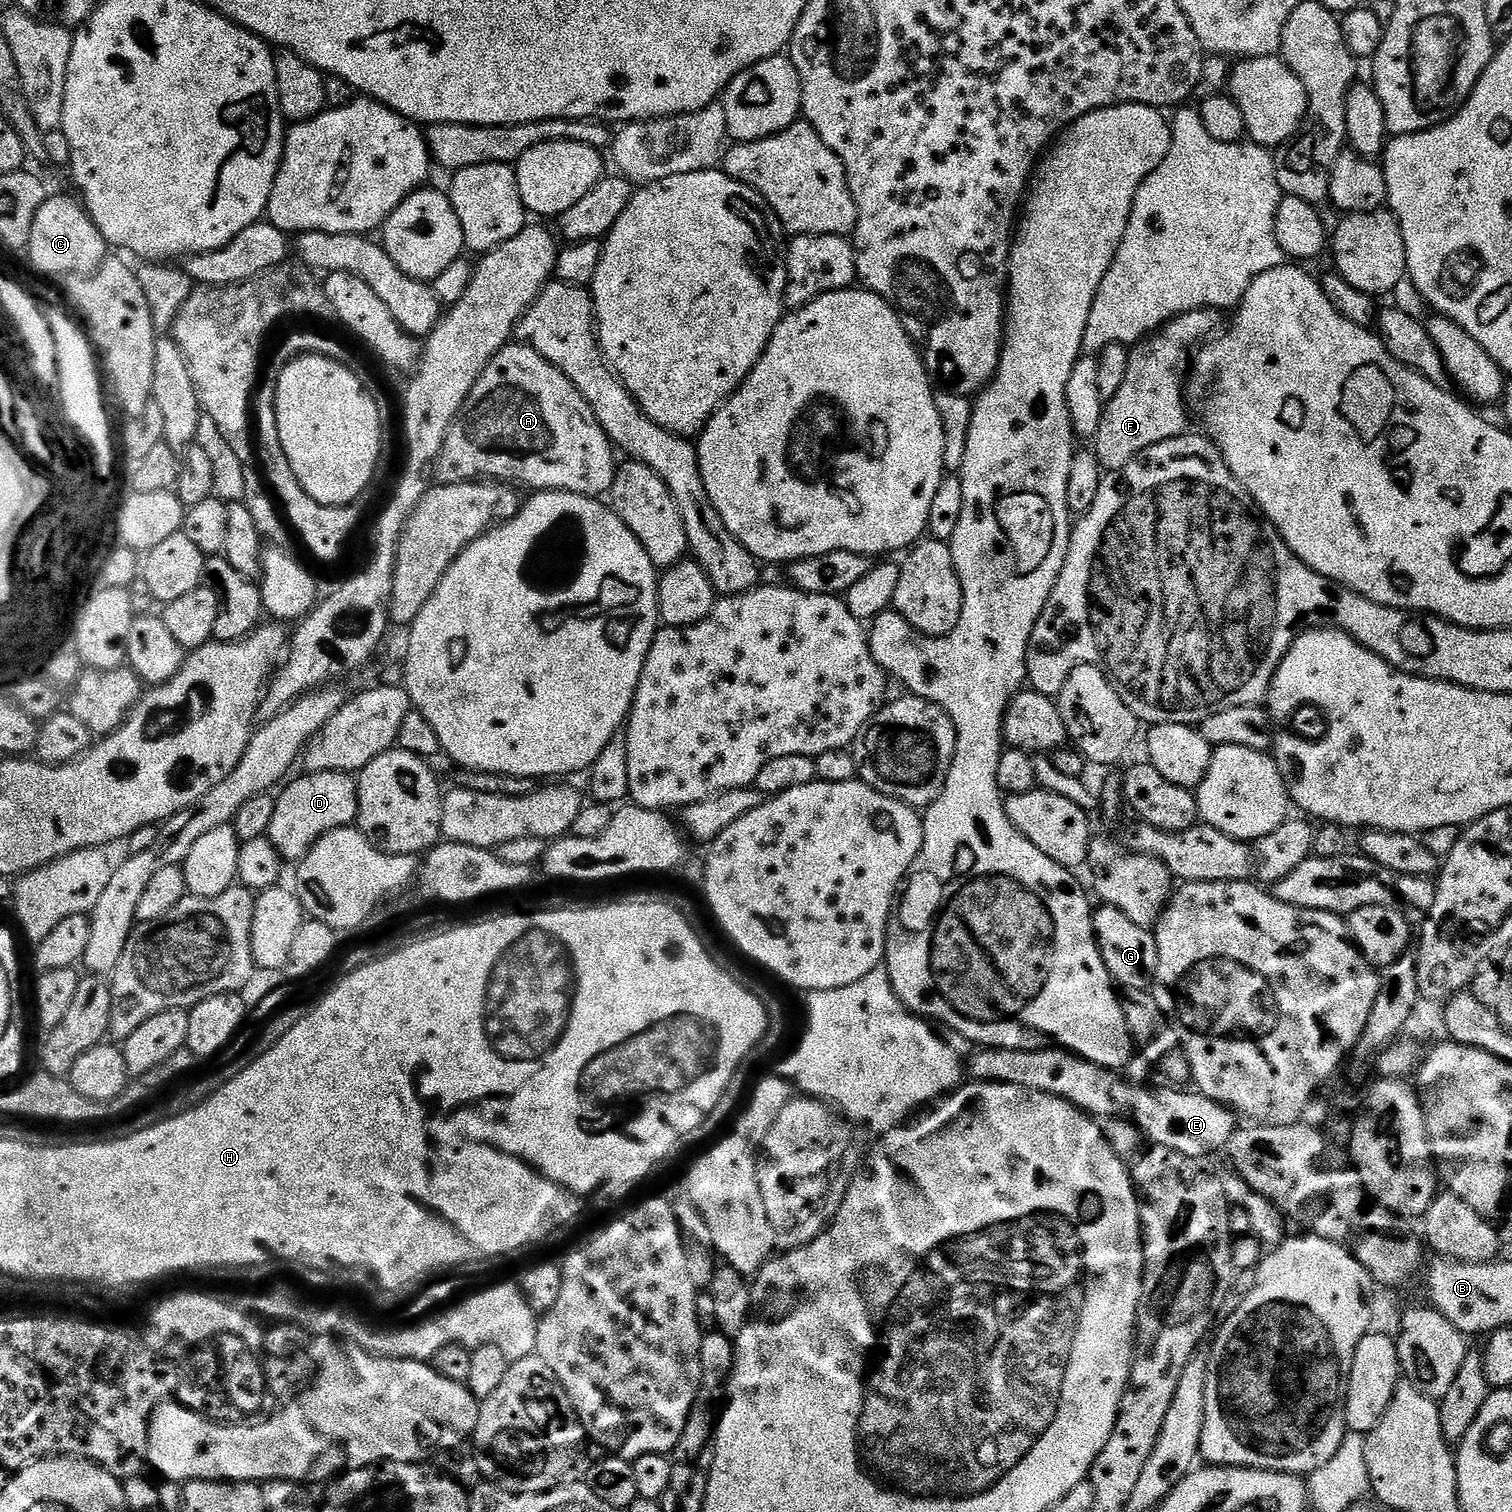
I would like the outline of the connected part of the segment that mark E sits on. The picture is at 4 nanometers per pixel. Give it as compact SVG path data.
M1053 1046L1050 1048L1035 1048L1034 1050L1006 1050L1005 1048L981 1047L979 1050L976 1050L976 1053L974 1053L972 1057L970 1055L967 1057L966 1072L967 1075L976 1082L983 1082L985 1084L1009 1084L1010 1086L1022 1086L1026 1090L1034 1090L1035 1092L1041 1092L1042 1094L1054 1094L1054 1098L1062 1098L1066 1102L1070 1102L1076 1108L1082 1109L1083 1112L1087 1114L1087 1116L1093 1118L1103 1118L1104 1120L1130 1120L1136 1125L1137 1128L1140 1129L1141 1133L1143 1133L1147 1139L1148 1136L1150 1139L1152 1139L1151 1143L1153 1145L1162 1148L1169 1148L1178 1154L1186 1154L1190 1158L1198 1158L1199 1160L1209 1158L1208 1156L1214 1155L1215 1152L1223 1153L1225 1149L1227 1149L1230 1138L1234 1133L1236 1133L1238 1127L1237 1113L1233 1112L1227 1104L1219 1104L1218 1102L1214 1102L1210 1098L1200 1095L1200 1093L1195 1090L1184 1092L1188 1090L1181 1090L1176 1086L1164 1086L1168 1088L1143 1088L1143 1086L1140 1084L1131 1084L1130 1081L1123 1080L1123 1078L1120 1077L1123 1075L1121 1075L1119 1071L1110 1068L1103 1068L1102 1066L1098 1066L1089 1060L1083 1060L1081 1056L1076 1056L1073 1052L1068 1051L1066 1048L1057 1048Z

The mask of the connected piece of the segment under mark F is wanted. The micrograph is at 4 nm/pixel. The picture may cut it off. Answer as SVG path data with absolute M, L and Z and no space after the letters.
M1206 308L1181 312L1129 351L1122 390L1105 403L1102 422L1094 437L1095 454L1105 469L1119 470L1142 450L1185 435L1188 412L1184 409L1186 388L1182 378L1189 375L1194 353L1217 331L1220 316L1219 311Z

